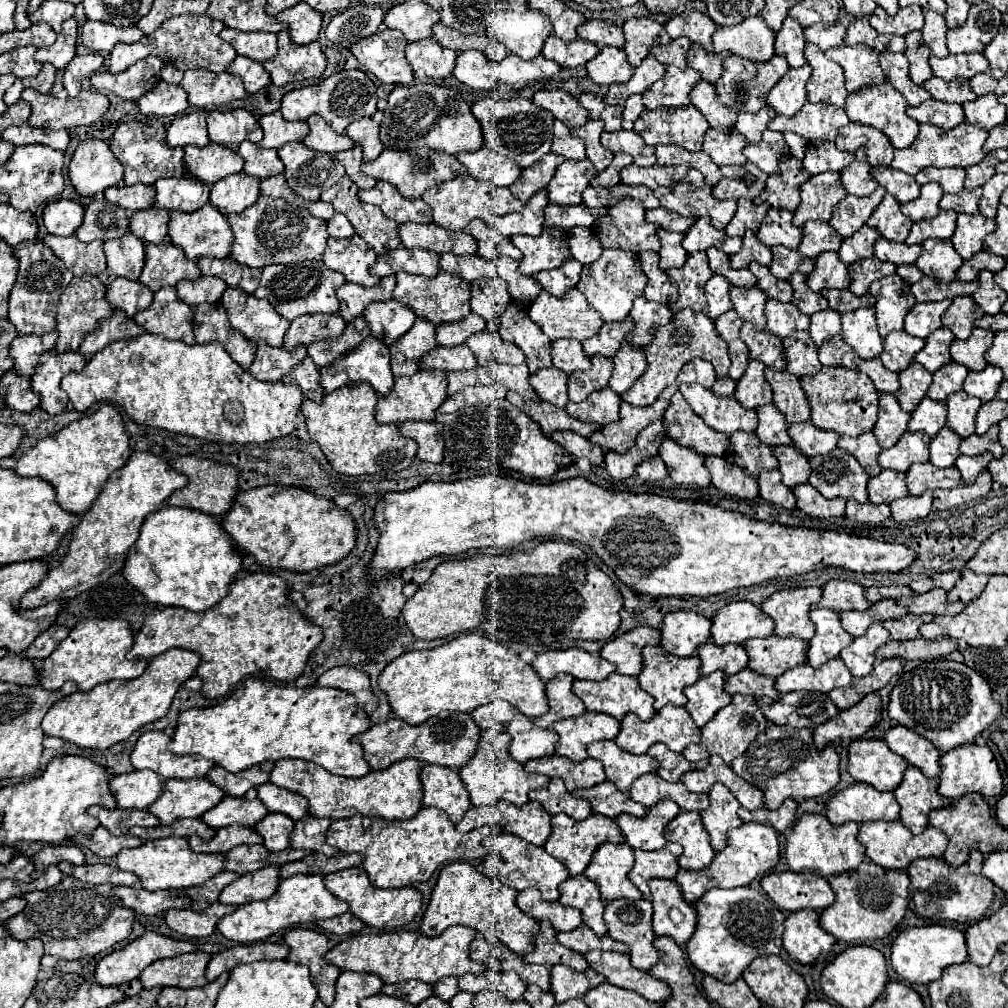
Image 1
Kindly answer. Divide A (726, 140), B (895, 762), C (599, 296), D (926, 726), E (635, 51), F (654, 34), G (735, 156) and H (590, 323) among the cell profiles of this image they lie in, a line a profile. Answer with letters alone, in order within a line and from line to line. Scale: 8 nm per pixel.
A G
B
C
D
E F
H

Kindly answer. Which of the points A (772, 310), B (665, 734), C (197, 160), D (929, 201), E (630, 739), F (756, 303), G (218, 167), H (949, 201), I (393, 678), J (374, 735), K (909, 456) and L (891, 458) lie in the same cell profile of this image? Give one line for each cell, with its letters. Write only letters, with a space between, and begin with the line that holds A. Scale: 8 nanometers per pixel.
A
B E
C G
D
F
H
I
J
K L

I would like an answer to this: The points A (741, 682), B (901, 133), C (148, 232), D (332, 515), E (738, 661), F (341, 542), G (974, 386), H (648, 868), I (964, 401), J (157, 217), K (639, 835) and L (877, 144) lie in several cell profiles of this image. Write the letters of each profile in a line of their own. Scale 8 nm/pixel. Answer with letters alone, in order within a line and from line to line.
A
B
C J
D F
E
G
H
I
K
L

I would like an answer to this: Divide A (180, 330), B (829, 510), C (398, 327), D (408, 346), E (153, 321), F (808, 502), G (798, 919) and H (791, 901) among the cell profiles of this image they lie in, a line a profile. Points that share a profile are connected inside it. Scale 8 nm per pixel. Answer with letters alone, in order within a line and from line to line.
A E
B F
C
D
G
H

